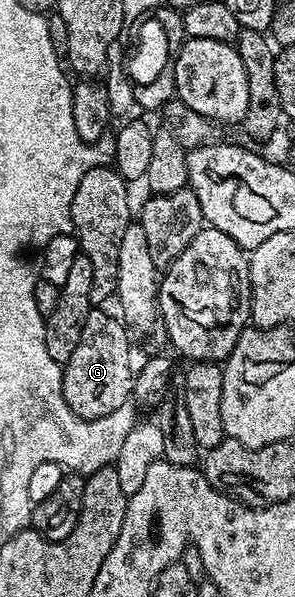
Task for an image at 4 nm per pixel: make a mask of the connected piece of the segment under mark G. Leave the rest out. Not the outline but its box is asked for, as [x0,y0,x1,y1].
[62,315,133,419]

